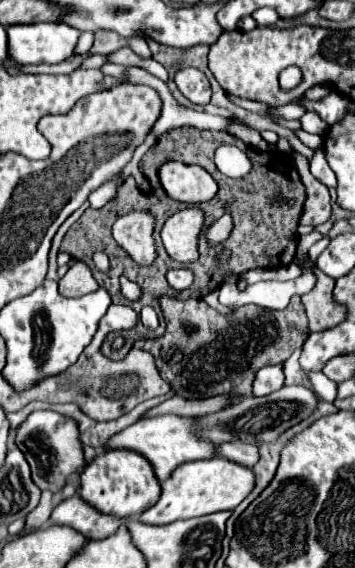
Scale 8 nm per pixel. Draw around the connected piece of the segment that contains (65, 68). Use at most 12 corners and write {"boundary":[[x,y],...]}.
{"boundary":[[73,55],[56,65],[19,65],[21,73],[69,74],[83,57]]}

